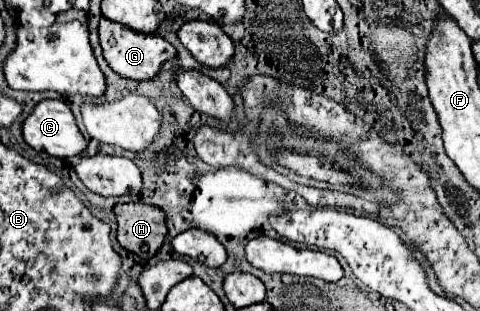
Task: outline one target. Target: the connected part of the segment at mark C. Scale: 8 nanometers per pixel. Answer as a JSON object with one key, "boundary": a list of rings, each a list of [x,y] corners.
{"boundary":[[[45,99],[35,105],[35,109],[23,121],[23,139],[35,151],[45,151],[55,157],[73,157],[85,151],[87,147],[87,141],[83,139],[71,109],[63,101],[57,101],[57,99]]]}

